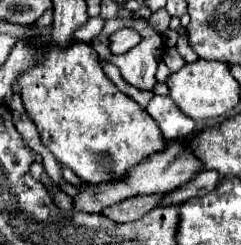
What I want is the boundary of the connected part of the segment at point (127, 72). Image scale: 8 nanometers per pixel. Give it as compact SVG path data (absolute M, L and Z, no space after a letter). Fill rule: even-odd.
M128 17L128 19L110 19L110 21L104 23L104 29L100 31L100 35L94 37L92 47L98 51L98 55L100 55L102 61L112 63L112 65L116 65L116 67L120 69L120 73L122 73L122 77L124 77L126 83L130 83L130 85L136 87L136 89L150 89L150 91L152 91L152 87L154 87L154 83L156 83L154 73L156 73L158 61L162 59L162 53L164 53L164 41L162 41L162 37L150 27L148 21L144 21L144 19L134 19L134 17ZM122 27L132 27L132 29L136 29L136 31L140 31L140 35L142 35L144 39L142 39L142 43L136 45L134 49L130 49L130 51L126 51L126 53L122 53L122 55L114 55L114 53L110 51L110 47L108 47L108 45L110 45L108 35L112 35L116 29L122 29Z

